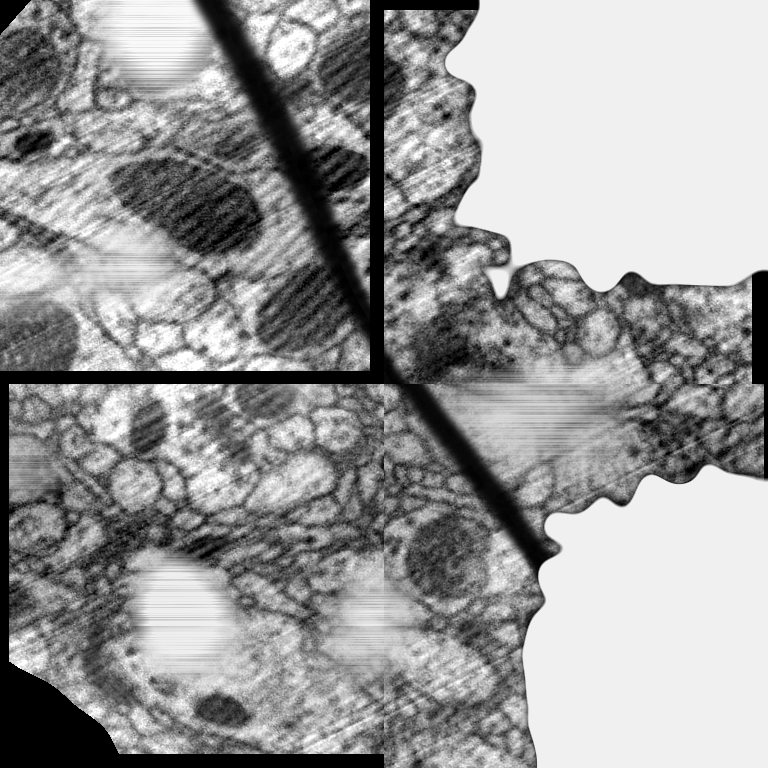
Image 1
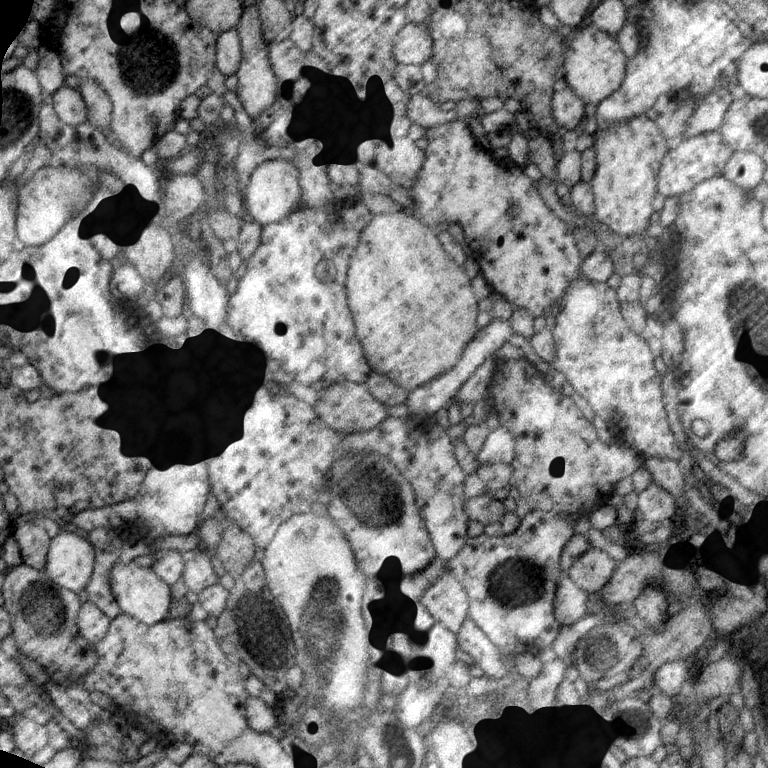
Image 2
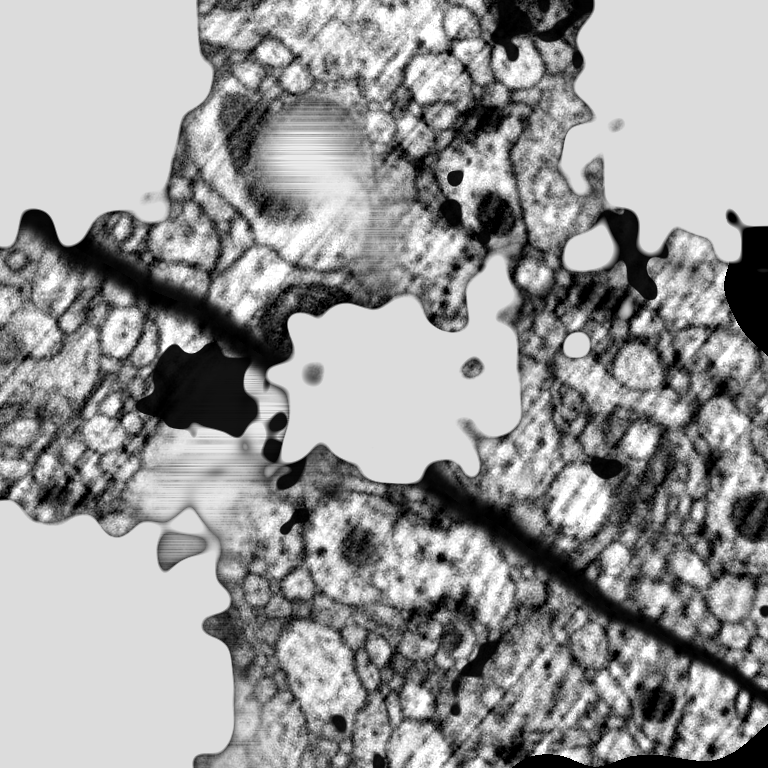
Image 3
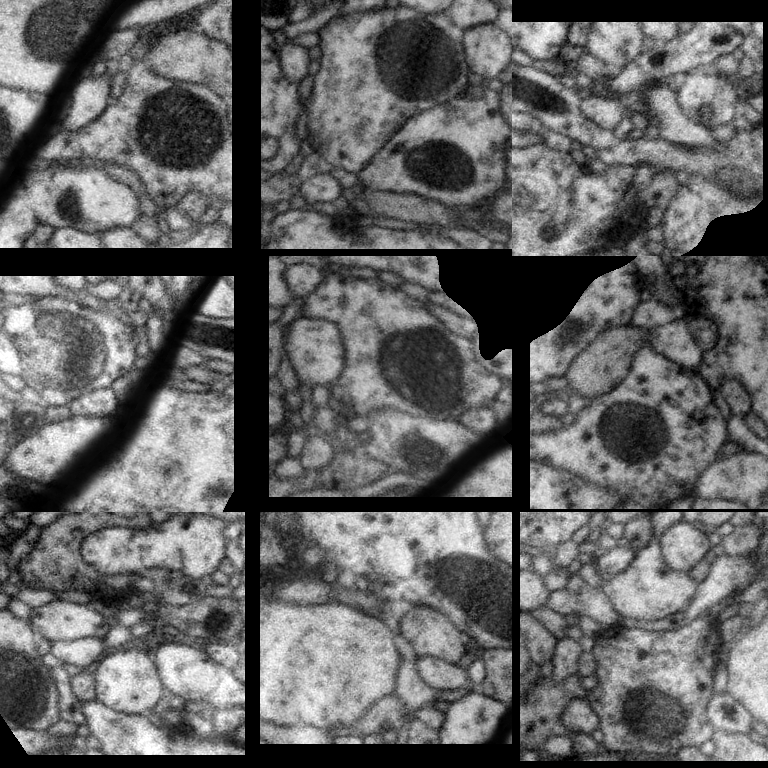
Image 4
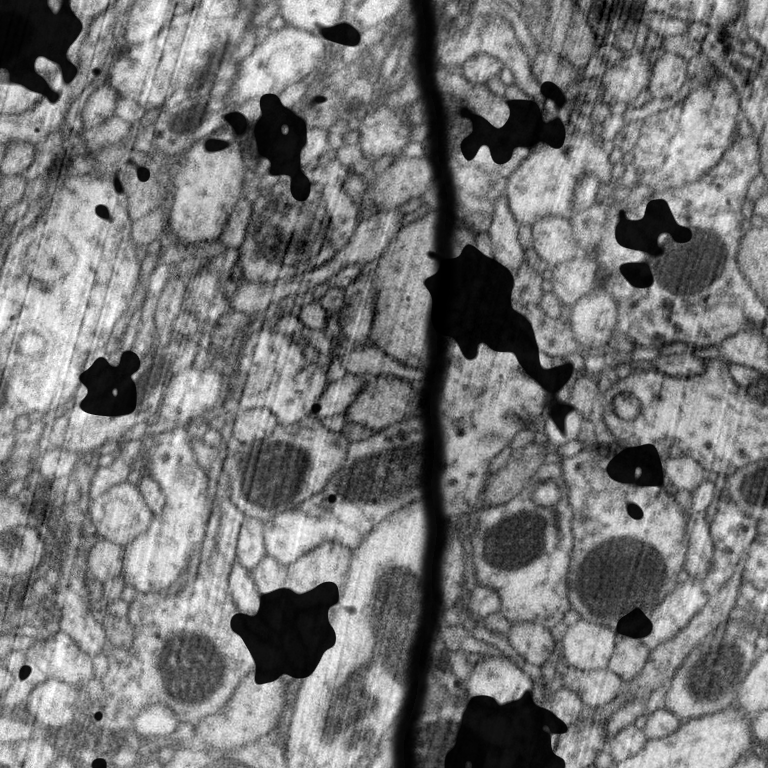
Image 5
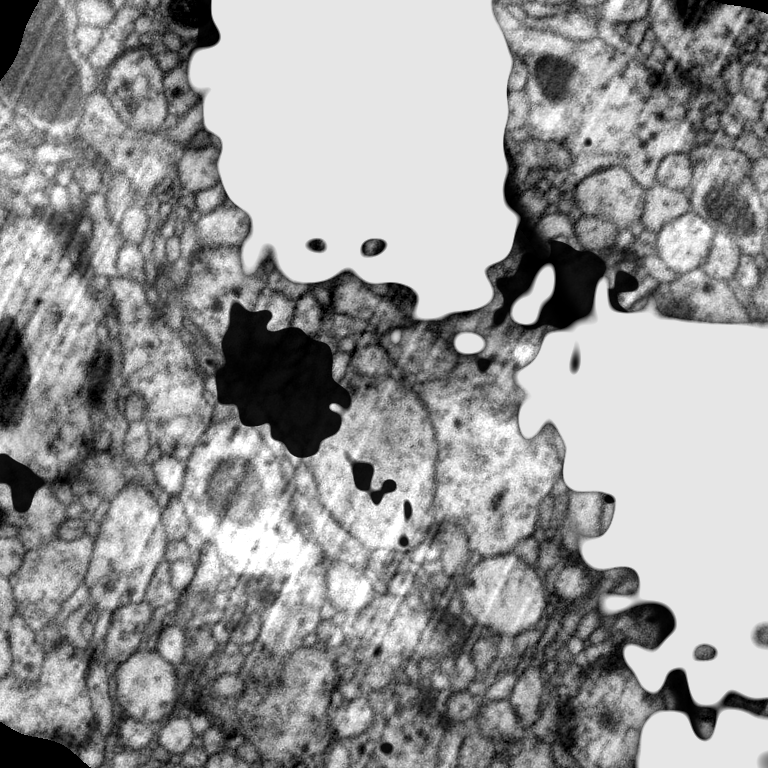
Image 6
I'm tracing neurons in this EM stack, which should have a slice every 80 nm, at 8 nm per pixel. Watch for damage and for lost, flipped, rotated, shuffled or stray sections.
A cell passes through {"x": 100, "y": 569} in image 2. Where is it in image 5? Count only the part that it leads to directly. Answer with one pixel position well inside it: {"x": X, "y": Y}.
{"x": 597, "y": 687}

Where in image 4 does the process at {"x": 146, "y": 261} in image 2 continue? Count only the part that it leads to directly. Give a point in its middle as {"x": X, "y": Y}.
{"x": 741, "y": 477}

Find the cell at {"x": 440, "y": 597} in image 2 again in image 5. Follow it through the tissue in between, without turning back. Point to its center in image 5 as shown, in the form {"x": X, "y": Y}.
{"x": 269, "y": 576}

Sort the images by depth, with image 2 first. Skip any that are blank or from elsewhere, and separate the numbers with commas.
2, 3, 6, 1, 4, 5

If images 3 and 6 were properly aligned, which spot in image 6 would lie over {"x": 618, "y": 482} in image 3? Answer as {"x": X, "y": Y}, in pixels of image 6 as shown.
{"x": 540, "y": 599}

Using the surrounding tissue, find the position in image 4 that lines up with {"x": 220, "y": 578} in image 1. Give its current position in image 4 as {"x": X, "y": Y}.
{"x": 513, "y": 117}

